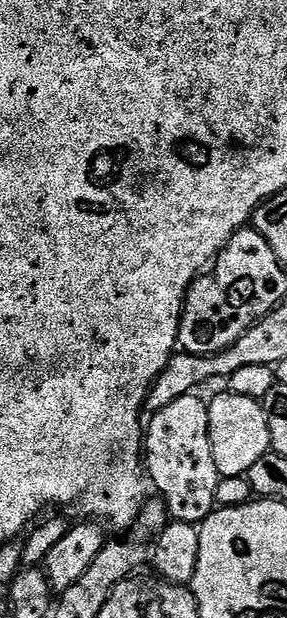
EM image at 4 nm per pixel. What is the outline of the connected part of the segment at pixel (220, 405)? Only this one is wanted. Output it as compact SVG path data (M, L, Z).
M230 391L222 392L217 394L215 398L210 398L207 406L209 411L209 443L213 447L213 463L217 463L220 478L246 478L253 463L257 463L257 459L264 457L271 448L269 419L260 402Z

